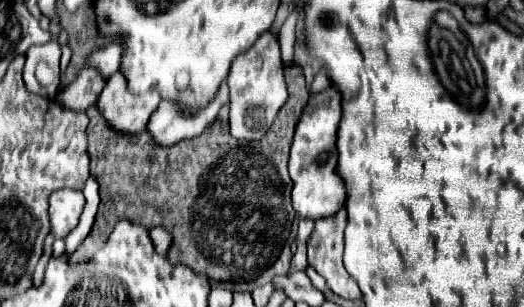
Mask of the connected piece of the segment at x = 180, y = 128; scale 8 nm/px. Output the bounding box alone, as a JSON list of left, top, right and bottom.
[147,82,229,146]

